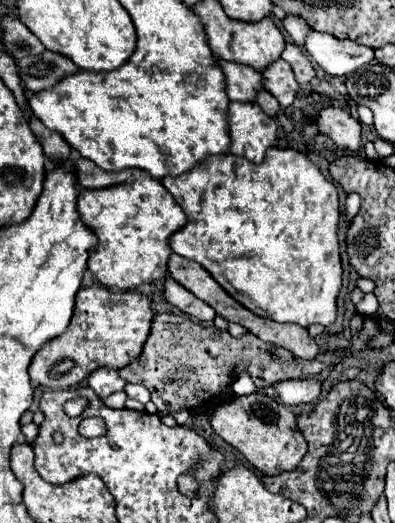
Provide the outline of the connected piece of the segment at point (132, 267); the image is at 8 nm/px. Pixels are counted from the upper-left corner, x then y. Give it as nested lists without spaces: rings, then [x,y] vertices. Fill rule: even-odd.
[[[78,158],[74,166],[78,184],[84,186],[78,196],[80,218],[98,236],[98,246],[90,250],[88,270],[100,280],[102,286],[110,290],[134,290],[140,284],[166,278],[166,264],[172,254],[170,236],[186,224],[186,214],[162,186],[162,182],[152,178],[148,172],[142,176],[142,180],[126,182],[130,170],[106,172],[86,158]],[[86,188],[102,188],[102,192],[86,192]]]

